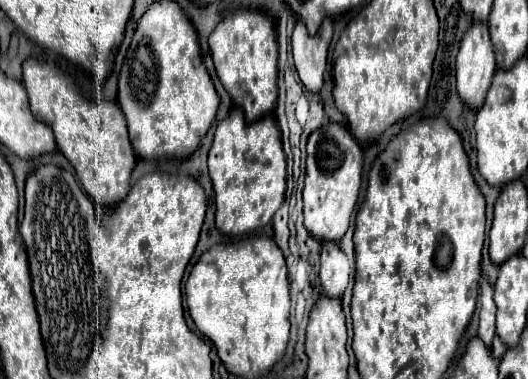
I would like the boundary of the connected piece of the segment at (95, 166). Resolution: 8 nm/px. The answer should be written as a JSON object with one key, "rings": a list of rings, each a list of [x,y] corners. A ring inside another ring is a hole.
{"rings":[[[34,59],[24,63],[22,83],[28,91],[32,115],[54,131],[58,149],[72,163],[78,179],[94,199],[98,217],[106,221],[108,213],[114,211],[114,207],[128,195],[130,173],[136,165],[136,155],[128,139],[126,119],[118,103],[82,97],[66,73],[54,65],[36,63]]]}

